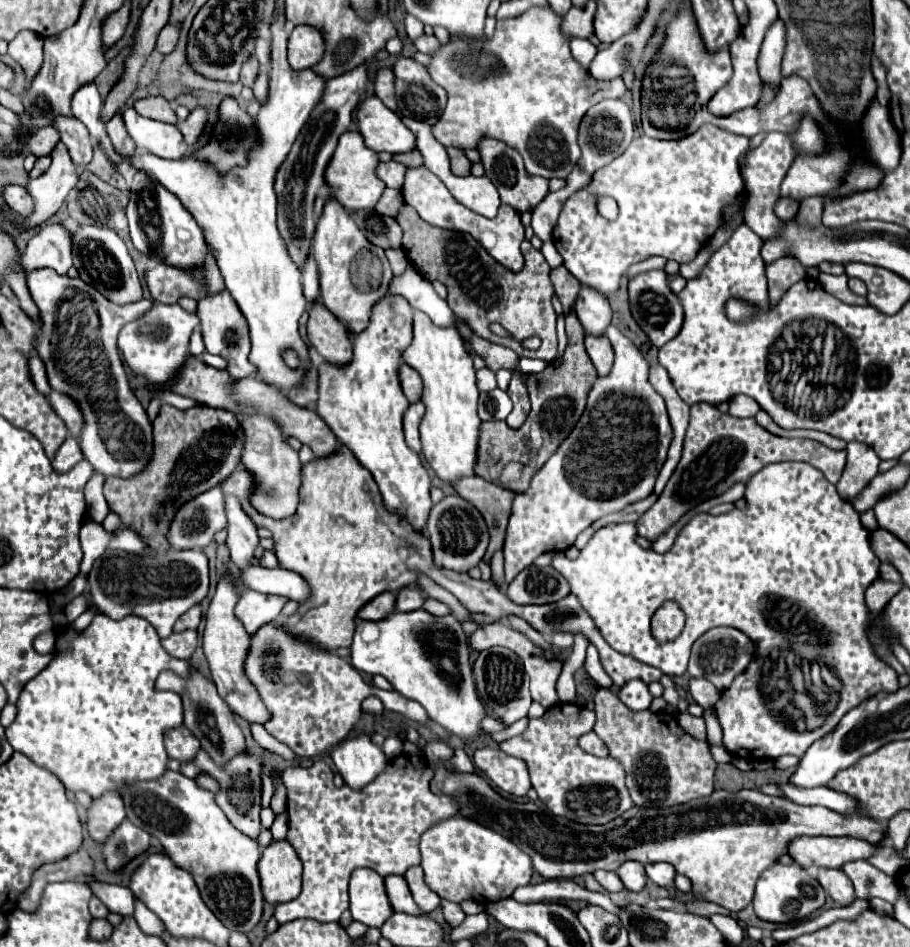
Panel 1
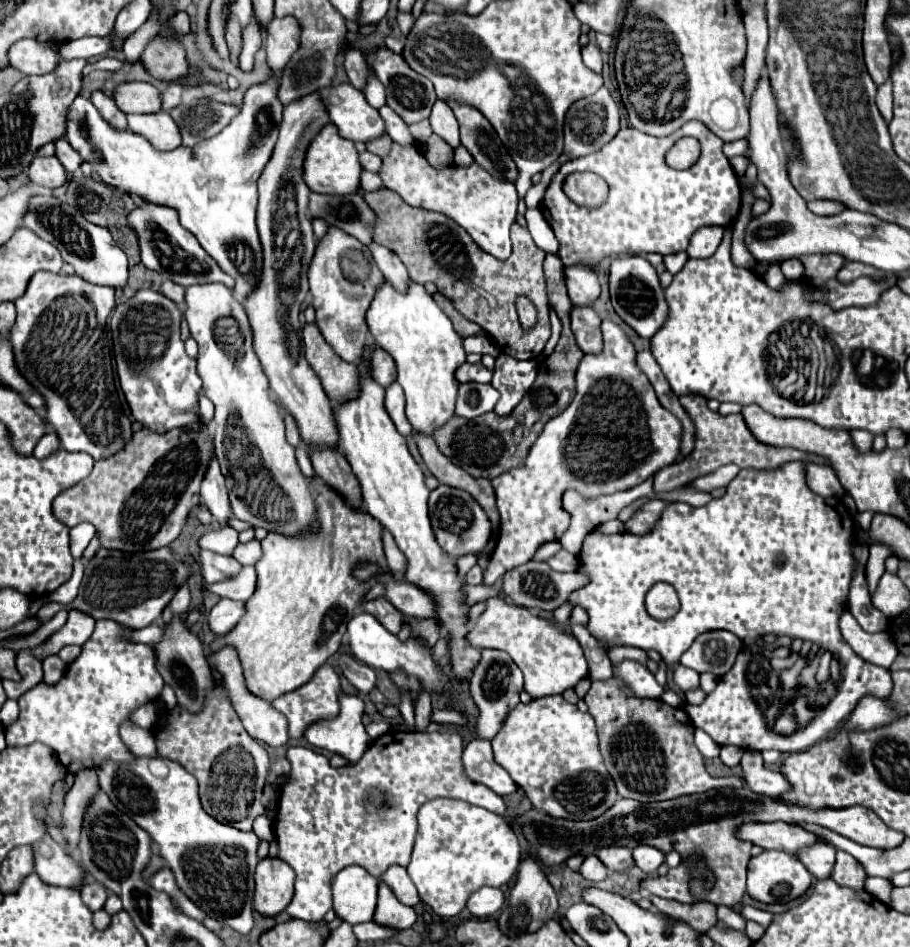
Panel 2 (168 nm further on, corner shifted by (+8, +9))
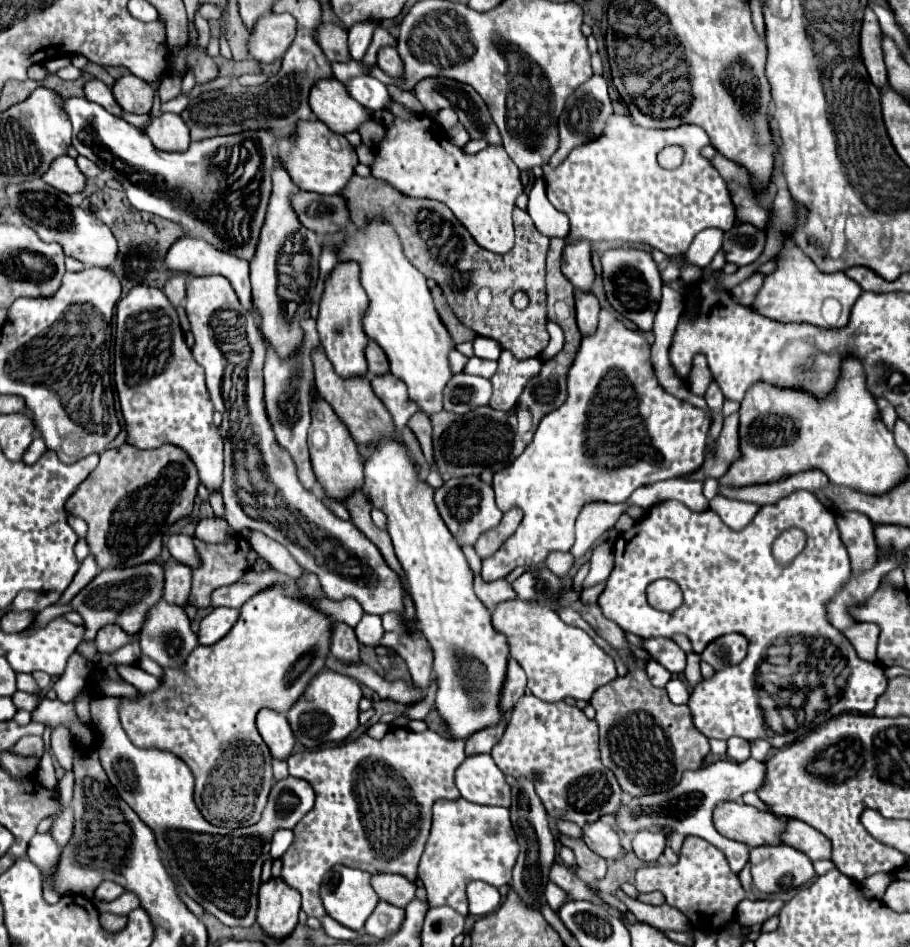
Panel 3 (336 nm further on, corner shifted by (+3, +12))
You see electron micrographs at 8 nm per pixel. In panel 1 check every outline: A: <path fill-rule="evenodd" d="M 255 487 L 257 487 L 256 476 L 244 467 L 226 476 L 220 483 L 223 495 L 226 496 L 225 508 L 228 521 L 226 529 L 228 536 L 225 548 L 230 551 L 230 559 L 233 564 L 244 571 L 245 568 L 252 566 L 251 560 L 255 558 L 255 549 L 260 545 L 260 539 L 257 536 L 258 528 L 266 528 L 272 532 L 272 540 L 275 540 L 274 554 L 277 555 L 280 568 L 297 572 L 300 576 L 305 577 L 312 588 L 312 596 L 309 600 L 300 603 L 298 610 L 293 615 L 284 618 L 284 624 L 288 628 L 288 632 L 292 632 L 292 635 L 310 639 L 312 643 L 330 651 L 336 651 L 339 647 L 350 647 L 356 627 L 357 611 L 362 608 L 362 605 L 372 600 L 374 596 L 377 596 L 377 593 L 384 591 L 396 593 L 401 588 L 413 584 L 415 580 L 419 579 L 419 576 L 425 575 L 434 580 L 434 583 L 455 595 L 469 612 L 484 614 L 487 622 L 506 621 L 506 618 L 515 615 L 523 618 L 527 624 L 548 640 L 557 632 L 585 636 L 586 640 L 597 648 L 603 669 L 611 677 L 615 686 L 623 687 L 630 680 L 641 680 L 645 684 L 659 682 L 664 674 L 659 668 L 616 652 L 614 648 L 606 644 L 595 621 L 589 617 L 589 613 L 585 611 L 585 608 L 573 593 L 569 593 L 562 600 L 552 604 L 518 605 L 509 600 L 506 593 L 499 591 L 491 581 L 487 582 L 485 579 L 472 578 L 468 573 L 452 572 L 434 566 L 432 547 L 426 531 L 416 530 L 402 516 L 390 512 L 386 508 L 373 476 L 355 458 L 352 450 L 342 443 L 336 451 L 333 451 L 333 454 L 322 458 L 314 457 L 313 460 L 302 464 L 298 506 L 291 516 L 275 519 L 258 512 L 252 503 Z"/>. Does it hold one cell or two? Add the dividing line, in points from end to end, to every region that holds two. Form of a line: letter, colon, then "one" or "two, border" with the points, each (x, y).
A: two, border (226, 497), (233, 497), (244, 513), (258, 527)

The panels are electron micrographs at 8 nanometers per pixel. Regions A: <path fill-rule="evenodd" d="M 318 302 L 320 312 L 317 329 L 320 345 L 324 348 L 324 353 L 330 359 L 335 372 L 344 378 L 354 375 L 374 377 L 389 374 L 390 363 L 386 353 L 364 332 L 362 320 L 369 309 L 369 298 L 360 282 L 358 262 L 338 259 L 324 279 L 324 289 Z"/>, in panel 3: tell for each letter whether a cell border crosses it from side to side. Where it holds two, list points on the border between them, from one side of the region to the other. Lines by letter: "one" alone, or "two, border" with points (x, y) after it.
A: two, border (369, 339), (364, 349), (367, 374)

